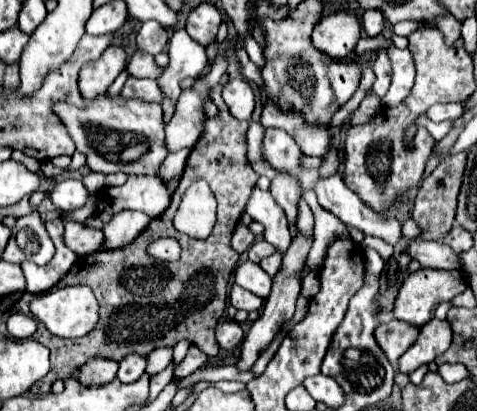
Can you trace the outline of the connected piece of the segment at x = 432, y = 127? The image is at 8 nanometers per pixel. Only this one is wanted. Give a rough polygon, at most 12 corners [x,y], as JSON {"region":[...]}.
{"region":[[421,115],[415,122],[425,126],[427,132],[441,140],[451,132],[451,122],[435,124],[426,115]]}

